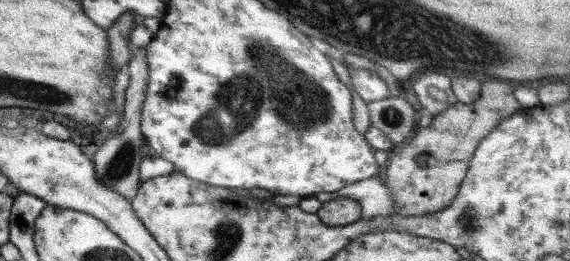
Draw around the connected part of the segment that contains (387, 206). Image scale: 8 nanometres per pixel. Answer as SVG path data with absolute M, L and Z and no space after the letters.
M371 177L358 180L333 192L317 192L313 197L320 203L329 202L335 198L355 200L360 204L361 219L368 219L381 215L398 214L392 208L390 196L390 190L384 183L381 183L377 177Z

